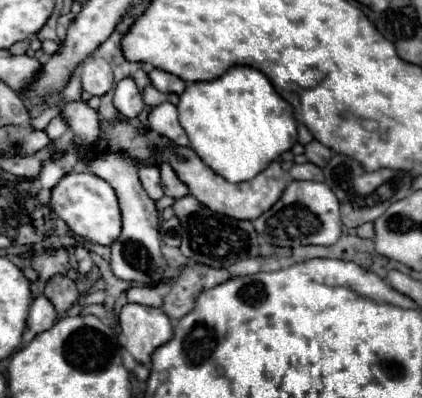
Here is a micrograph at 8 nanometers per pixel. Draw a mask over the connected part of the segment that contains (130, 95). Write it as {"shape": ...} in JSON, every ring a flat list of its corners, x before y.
{"shape":[[122,78,114,88,114,106,124,118,136,118,142,108,142,94,132,78]]}

